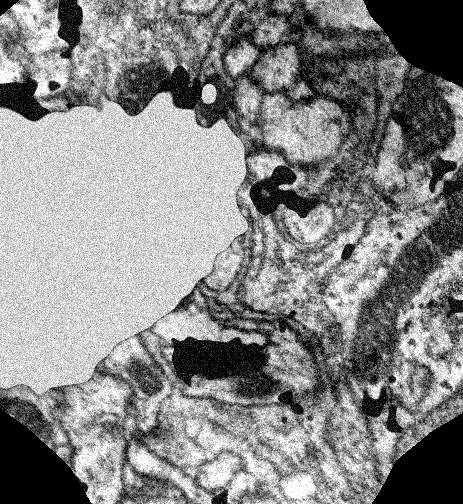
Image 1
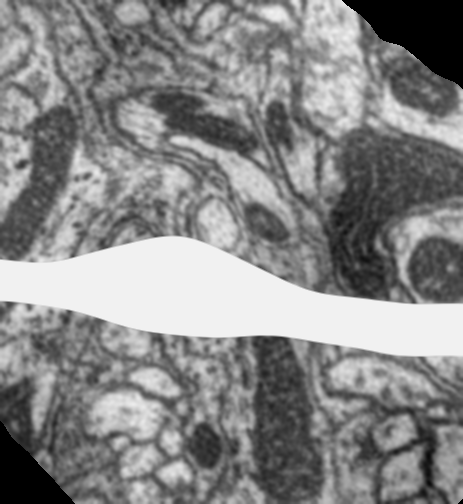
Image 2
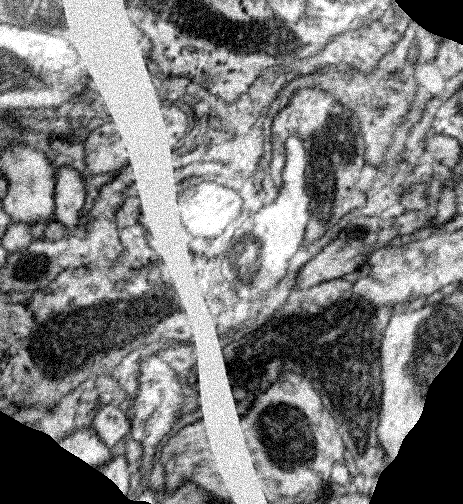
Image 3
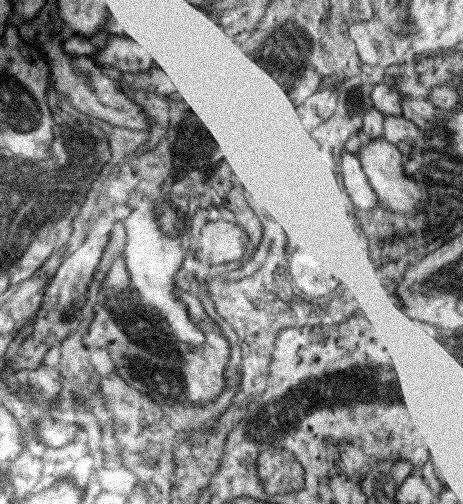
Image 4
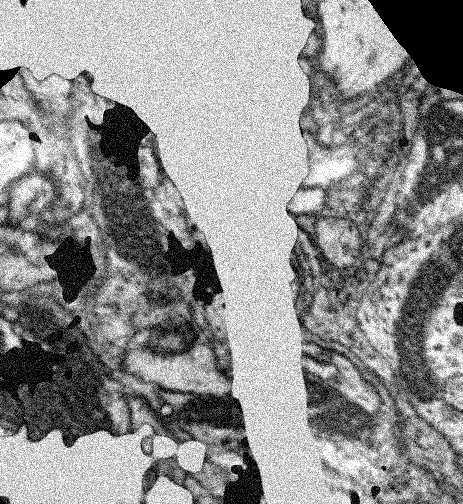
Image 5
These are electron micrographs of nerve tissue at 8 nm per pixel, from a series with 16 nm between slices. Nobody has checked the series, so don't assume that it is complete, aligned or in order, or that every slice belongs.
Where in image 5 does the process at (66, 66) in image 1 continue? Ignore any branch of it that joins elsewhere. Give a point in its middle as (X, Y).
(12, 151)

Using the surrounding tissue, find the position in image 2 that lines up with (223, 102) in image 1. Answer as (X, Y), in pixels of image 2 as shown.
(194, 442)

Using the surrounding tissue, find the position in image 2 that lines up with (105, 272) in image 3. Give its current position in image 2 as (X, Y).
(234, 384)

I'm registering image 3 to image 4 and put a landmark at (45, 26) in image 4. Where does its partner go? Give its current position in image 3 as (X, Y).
(142, 480)

